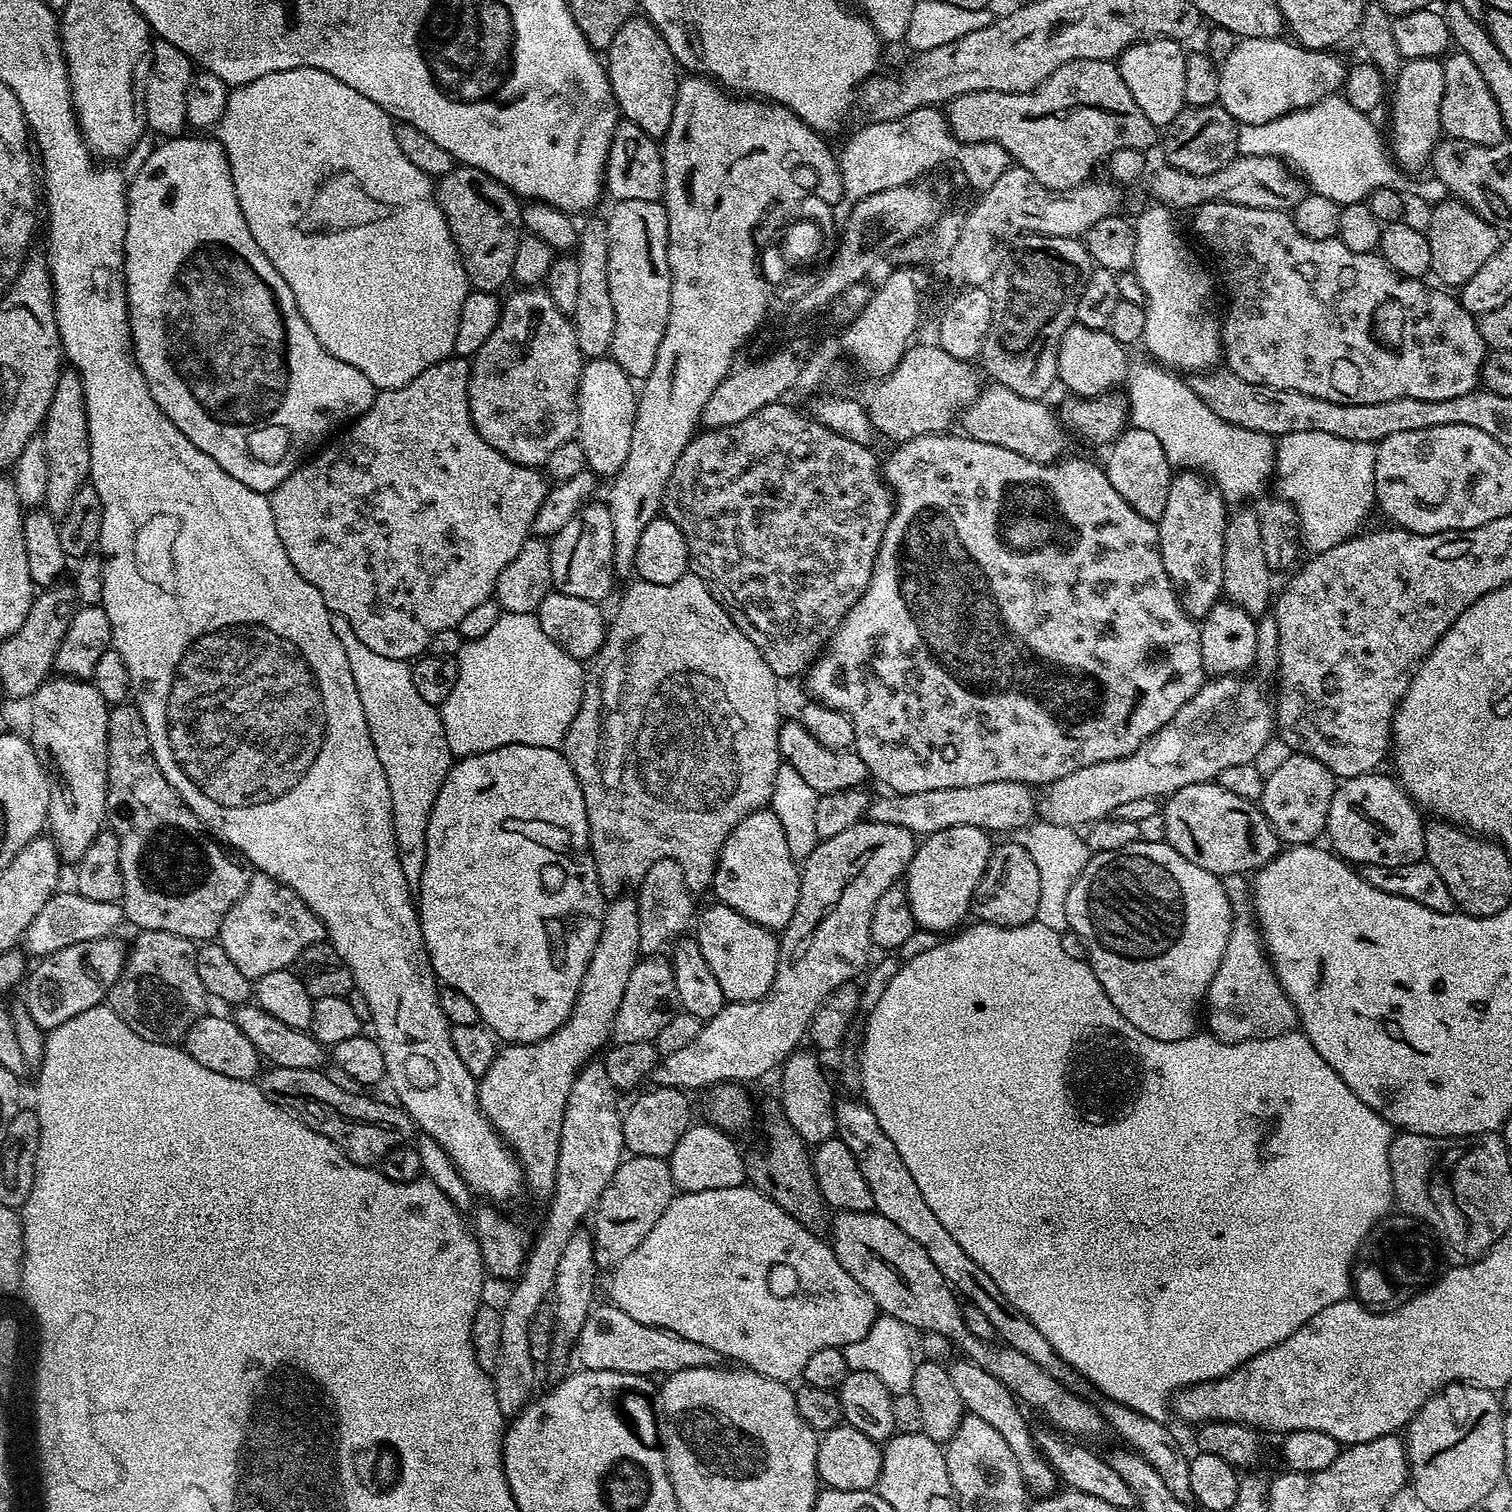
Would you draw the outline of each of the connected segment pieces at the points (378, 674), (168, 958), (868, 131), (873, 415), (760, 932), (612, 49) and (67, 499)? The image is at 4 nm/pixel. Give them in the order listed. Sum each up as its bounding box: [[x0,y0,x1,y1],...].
[[333,615,454,893],[107,932,210,1045],[838,105,1012,205],[866,343,981,442],[694,902,780,1004],[606,14,678,138],[42,370,90,518]]

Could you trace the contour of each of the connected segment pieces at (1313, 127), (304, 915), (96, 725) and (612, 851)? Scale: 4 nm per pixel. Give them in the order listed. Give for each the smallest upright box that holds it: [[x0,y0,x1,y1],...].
[[1236,94,1397,206],[218,874,325,982],[30,675,110,866],[562,574,782,897]]

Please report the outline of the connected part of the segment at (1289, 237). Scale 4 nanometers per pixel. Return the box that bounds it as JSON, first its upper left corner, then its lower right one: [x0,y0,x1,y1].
[1192,200,1486,404]

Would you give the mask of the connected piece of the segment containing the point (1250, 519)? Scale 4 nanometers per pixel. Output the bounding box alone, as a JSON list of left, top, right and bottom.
[1222,506,1274,618]

